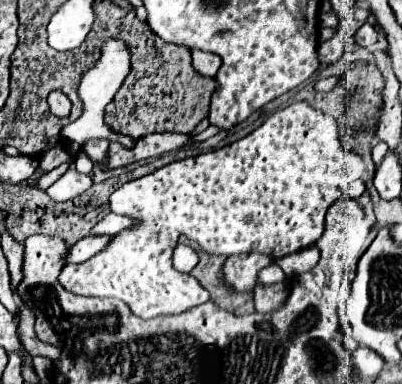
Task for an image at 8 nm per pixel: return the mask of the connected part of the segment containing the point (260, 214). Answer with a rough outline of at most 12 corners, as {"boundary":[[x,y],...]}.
{"boundary":[[305,101],[121,185],[139,221],[65,265],[81,297],[151,319],[209,301],[173,267],[311,247],[363,175]]}

